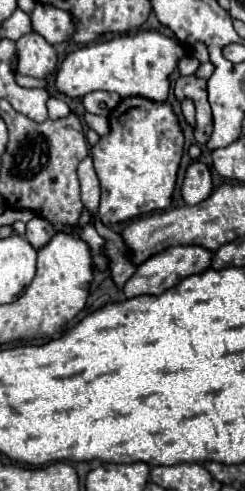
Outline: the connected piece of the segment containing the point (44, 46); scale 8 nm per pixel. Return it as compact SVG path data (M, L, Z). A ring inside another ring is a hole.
M30 32L16 40L18 48L18 72L34 78L46 78L56 70L56 50L40 34Z

